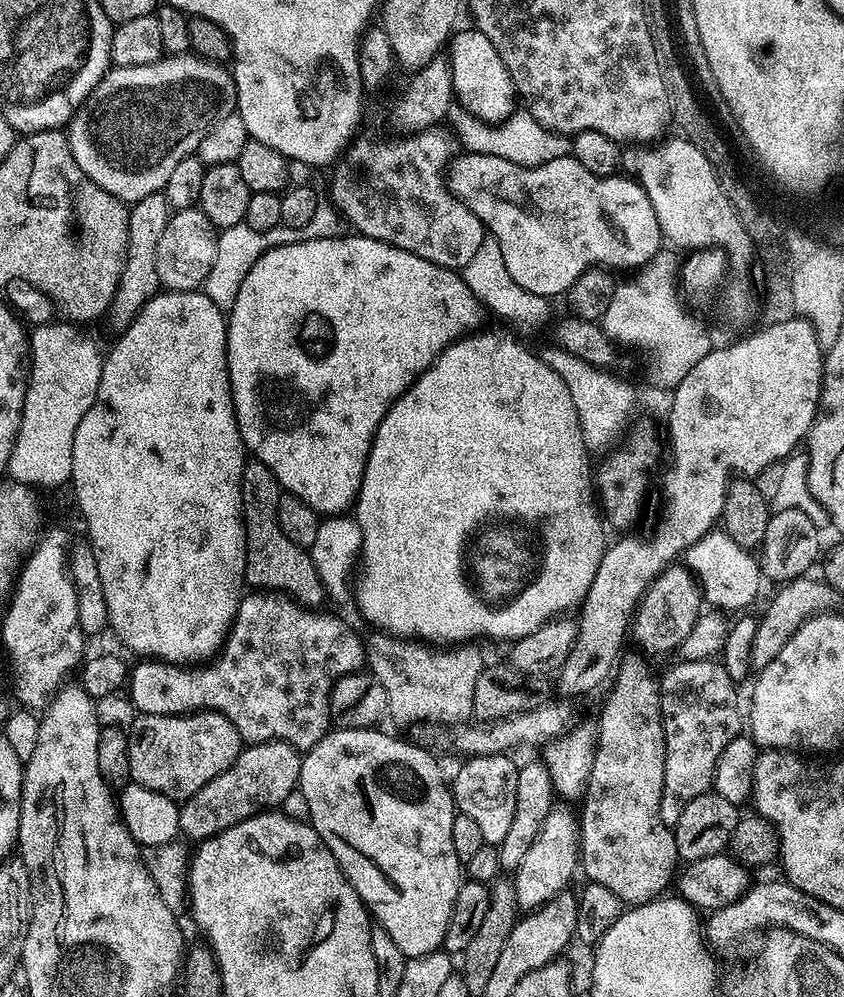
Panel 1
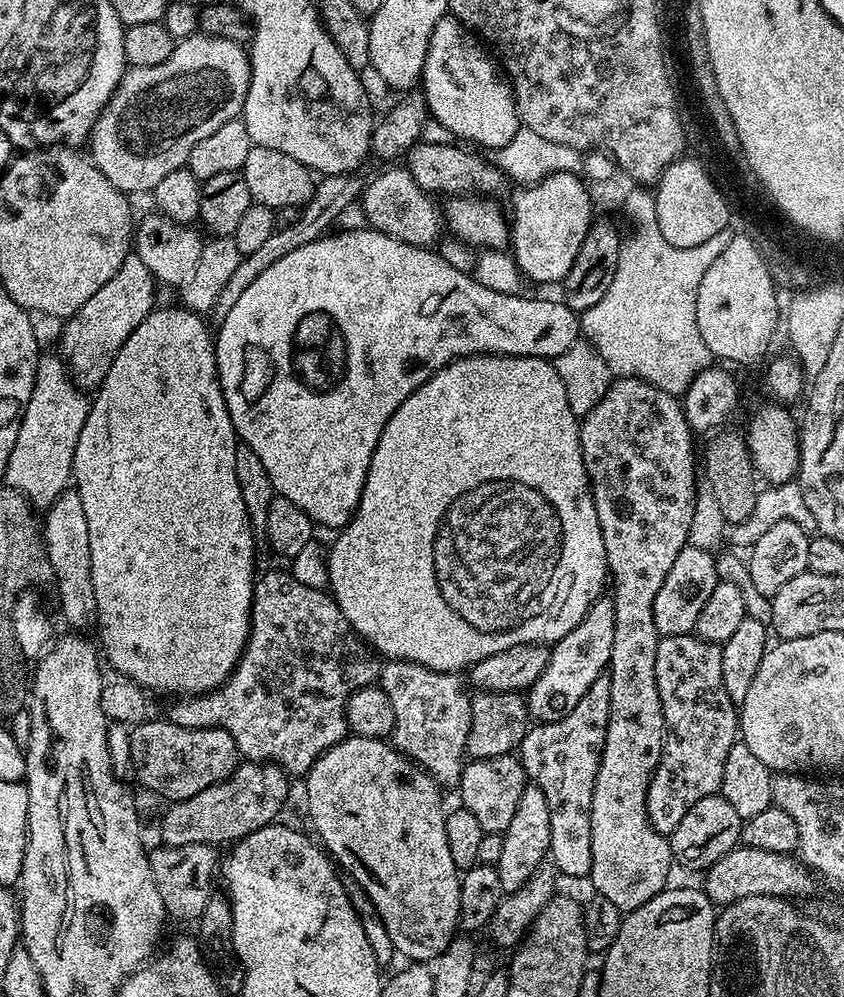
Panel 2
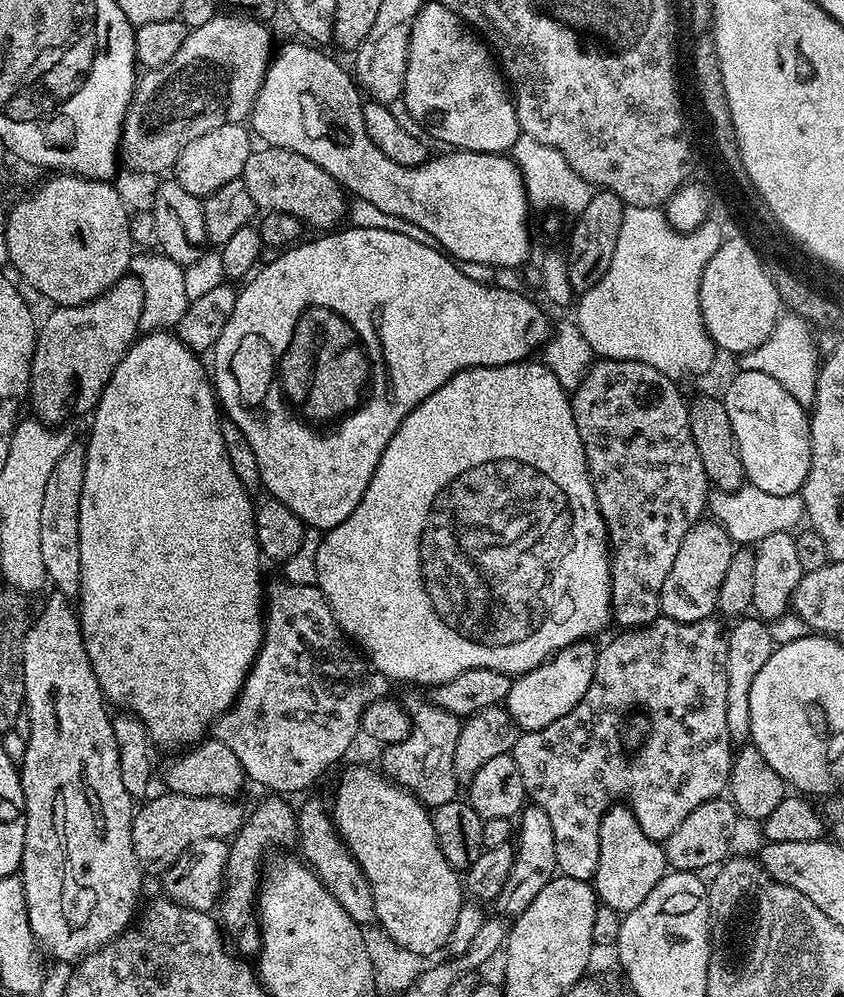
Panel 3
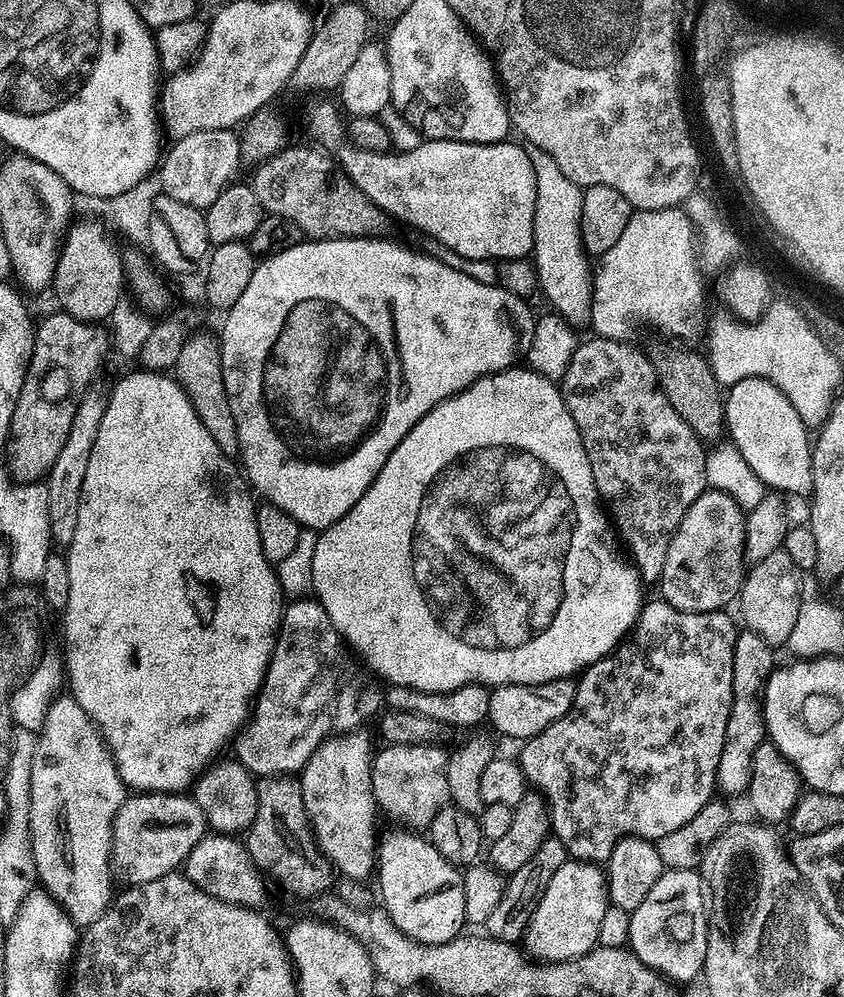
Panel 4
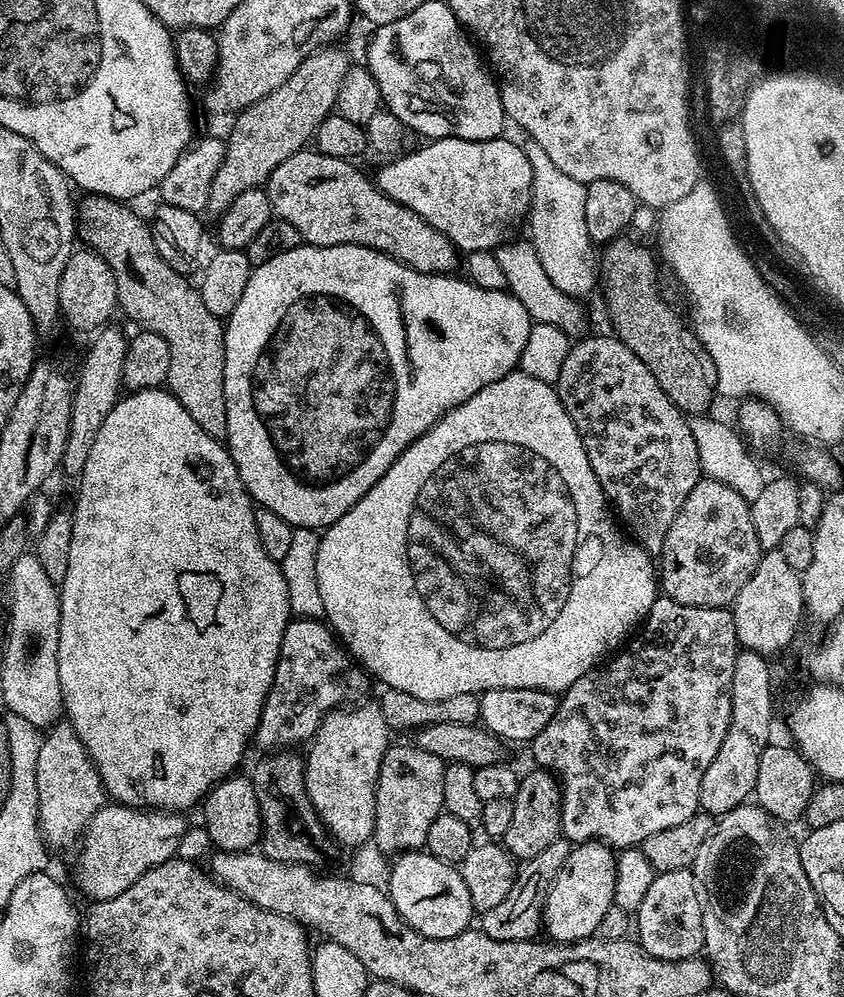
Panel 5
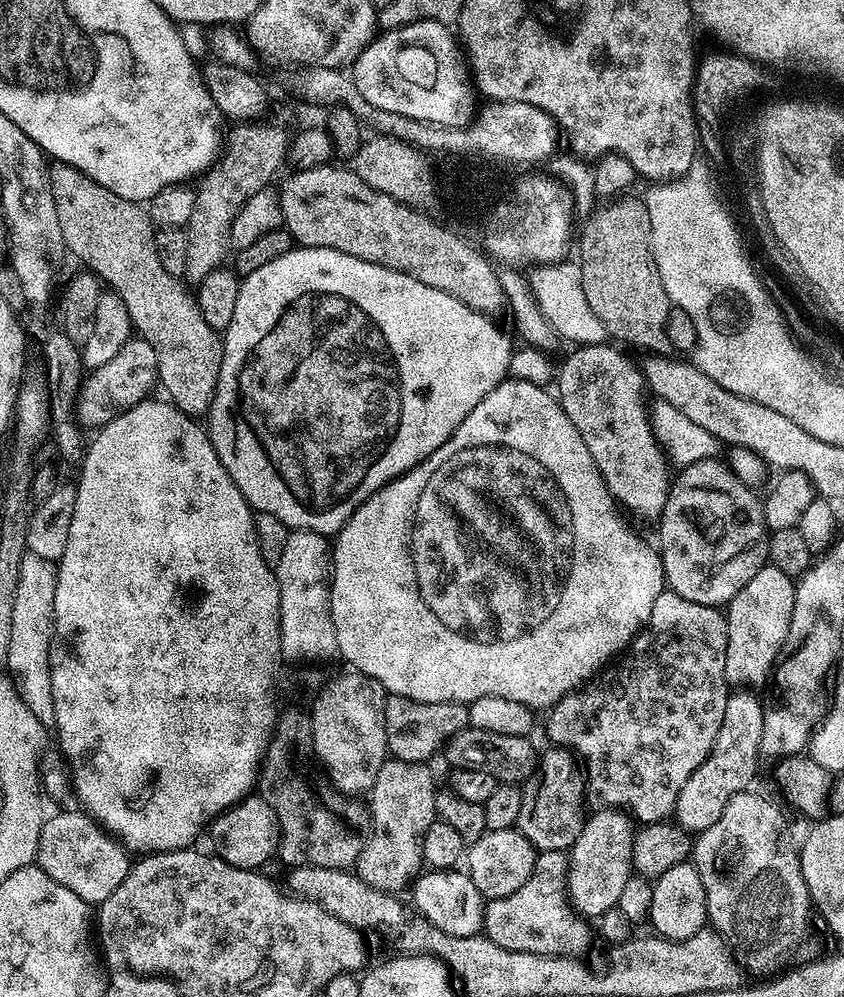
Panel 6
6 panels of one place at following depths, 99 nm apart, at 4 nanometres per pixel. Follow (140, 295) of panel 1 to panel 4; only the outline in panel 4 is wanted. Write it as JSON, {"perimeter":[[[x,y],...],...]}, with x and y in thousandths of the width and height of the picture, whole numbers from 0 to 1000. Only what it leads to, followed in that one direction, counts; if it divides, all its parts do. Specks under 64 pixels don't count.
{"perimeter":[[[75,311],[53,316],[47,322],[40,329],[38,358],[17,407],[12,434],[13,468],[20,478],[33,483],[56,478],[64,467],[64,459],[69,459],[83,436],[95,402],[105,396],[104,388],[130,353],[129,330],[117,324],[94,321]]]}

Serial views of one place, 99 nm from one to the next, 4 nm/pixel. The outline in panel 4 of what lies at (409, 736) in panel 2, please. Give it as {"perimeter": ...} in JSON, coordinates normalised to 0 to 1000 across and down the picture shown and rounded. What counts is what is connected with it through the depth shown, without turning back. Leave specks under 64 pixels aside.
{"perimeter":[[[508,744],[495,748],[455,748],[441,760],[441,795],[447,811],[476,822],[488,832],[506,831],[519,812],[533,806],[533,787],[528,785],[531,754],[519,747]]]}

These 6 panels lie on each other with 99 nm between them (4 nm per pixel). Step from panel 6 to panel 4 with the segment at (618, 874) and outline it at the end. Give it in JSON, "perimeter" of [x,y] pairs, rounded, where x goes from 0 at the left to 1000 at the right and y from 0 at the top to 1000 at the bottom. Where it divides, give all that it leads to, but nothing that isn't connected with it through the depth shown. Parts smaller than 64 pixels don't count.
{"perimeter":[[[674,861],[640,898],[633,917],[621,934],[618,951],[632,964],[665,967],[684,963],[707,950],[709,932],[723,909],[718,875],[710,867]]]}

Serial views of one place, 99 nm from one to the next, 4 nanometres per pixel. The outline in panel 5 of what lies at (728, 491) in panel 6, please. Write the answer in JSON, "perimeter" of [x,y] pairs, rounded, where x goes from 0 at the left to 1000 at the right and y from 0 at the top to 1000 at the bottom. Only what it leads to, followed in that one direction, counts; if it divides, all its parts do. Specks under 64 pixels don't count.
{"perimeter":[[[831,479],[813,495],[813,504],[808,504],[808,512],[803,512],[803,520],[794,524],[794,532],[789,532],[789,544],[780,555],[780,586],[786,597],[799,604],[828,610],[863,610],[871,602],[874,592],[884,588],[889,576],[898,568],[903,551],[890,522],[891,508],[865,487],[850,481]]]}

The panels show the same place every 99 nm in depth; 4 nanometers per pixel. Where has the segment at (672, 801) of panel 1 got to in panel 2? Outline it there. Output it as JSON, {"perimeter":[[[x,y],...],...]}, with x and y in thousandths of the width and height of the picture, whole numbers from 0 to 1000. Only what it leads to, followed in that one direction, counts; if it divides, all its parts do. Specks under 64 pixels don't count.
{"perimeter":[[[825,636],[814,638],[783,638],[780,656],[775,660],[775,676],[780,684],[780,696],[784,700],[787,717],[787,751],[775,776],[768,781],[765,808],[768,819],[780,837],[795,839],[803,824],[822,808],[822,804],[838,798],[847,798],[855,788],[855,771],[860,768],[860,756],[874,742],[874,708],[860,696],[855,684],[854,647],[829,641]]]}

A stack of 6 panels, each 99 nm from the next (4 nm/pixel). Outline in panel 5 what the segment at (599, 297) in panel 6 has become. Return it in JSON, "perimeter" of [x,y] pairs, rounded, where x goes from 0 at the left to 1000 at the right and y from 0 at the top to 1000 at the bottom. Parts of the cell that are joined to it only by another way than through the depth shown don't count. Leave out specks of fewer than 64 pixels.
{"perimeter":[[[731,239],[722,244],[709,265],[720,317],[725,320],[724,332],[730,340],[761,359],[765,371],[775,375],[780,387],[784,387],[789,399],[799,403],[802,411],[816,418],[838,414],[846,398],[846,385],[836,372],[835,362],[829,362],[815,350],[810,329],[800,311],[782,298],[782,289],[777,286],[777,263],[769,251],[754,241],[739,240]]]}

